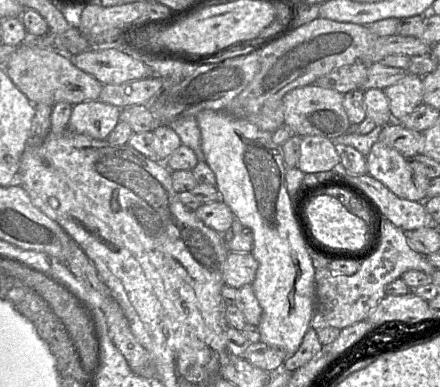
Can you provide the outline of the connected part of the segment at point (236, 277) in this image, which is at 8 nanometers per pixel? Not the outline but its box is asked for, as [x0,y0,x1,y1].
[223,252,258,289]

